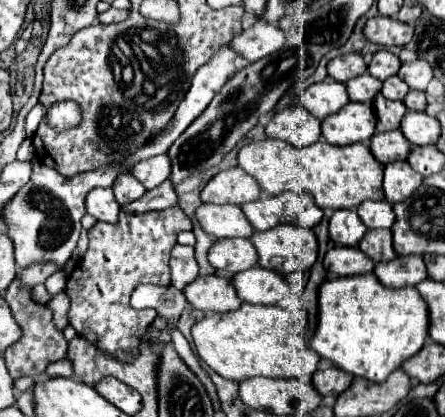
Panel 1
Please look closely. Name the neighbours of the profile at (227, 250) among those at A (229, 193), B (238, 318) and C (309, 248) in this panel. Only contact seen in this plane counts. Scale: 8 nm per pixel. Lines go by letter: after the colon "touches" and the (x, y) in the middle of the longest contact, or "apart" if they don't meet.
A: apart
B: apart
C: touches (255, 249)

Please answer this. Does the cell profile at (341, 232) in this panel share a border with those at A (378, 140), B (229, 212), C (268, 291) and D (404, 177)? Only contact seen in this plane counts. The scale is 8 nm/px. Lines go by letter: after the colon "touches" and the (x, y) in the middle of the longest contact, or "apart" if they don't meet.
A: apart
B: apart
C: apart
D: apart

